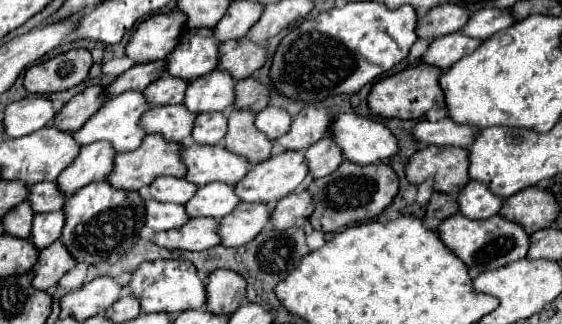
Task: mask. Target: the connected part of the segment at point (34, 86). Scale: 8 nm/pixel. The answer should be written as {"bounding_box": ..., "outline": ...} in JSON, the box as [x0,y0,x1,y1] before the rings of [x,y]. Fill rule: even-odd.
{"bounding_box":[25,48,91,94],"outline":[[[73,48],[31,66],[25,74],[25,88],[31,94],[53,94],[57,90],[67,90],[81,84],[91,66],[91,52],[85,48]]]}

